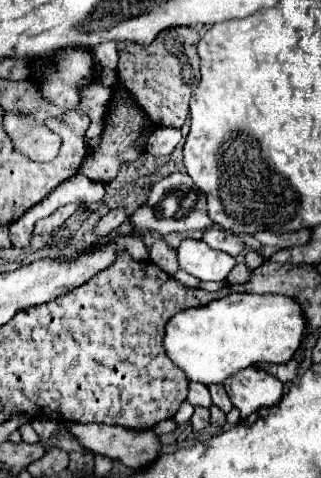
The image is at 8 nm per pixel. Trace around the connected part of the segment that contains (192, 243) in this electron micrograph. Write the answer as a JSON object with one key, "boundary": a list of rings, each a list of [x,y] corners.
{"boundary":[[[182,240],[178,248],[178,262],[180,268],[190,276],[212,282],[226,280],[230,270],[236,266],[236,260],[232,256],[208,248],[208,244],[202,244],[202,240]]]}

